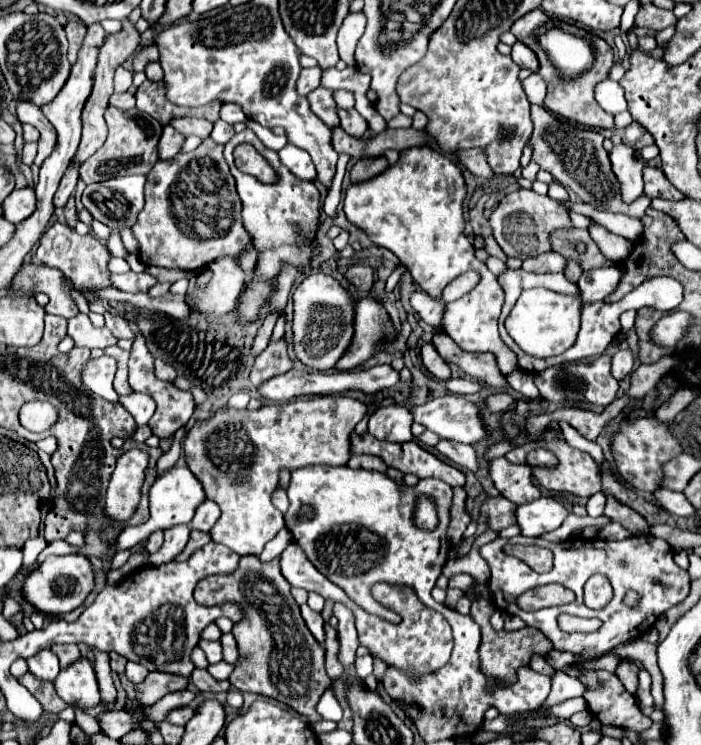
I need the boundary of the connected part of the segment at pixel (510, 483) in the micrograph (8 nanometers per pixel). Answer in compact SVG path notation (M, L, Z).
M543 448L531 451L524 464L512 464L506 458L490 460L490 478L500 496L518 506L540 498L540 490L532 482L532 468L534 465L541 465L541 459L537 455L545 455L545 465L550 465L550 462L553 467L557 465L558 460L554 453Z

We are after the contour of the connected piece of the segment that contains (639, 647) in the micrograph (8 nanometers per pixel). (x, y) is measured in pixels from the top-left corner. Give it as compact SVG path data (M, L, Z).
M642 638L631 640L618 645L616 648L610 650L608 654L613 653L620 656L620 659L633 659L642 663L643 667L649 671L652 677L651 694L655 705L661 709L664 706L663 696L663 677L657 664L657 645L644 641Z

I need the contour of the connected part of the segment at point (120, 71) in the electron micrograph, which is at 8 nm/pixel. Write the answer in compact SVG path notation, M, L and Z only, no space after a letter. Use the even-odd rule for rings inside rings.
M118 66L116 76L114 76L114 92L128 92L132 86L132 72Z

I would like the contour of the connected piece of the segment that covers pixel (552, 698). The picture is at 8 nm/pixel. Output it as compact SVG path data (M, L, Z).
M554 670L554 674L552 674L552 692L550 692L546 704L540 710L550 708L550 706L554 706L554 704L558 704L566 698L574 698L574 696L582 696L582 694L584 694L584 686L576 678L570 678L564 672Z

